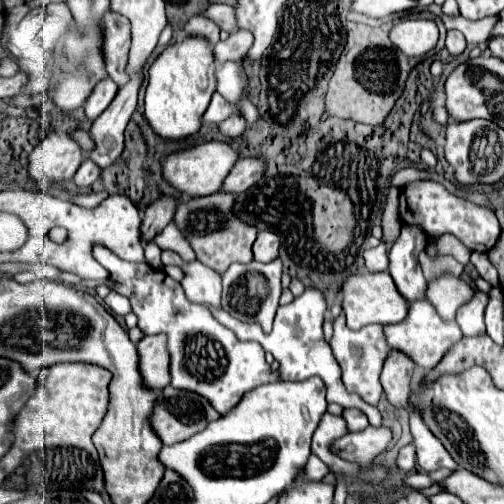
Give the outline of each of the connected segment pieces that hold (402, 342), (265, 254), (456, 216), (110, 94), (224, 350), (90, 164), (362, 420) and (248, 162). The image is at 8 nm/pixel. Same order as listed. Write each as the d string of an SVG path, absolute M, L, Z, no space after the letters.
M415 300L409 304L409 314L403 322L385 326L385 336L391 348L399 348L407 356L411 356L411 360L419 368L433 370L441 362L441 358L463 338L463 332L459 330L457 322L441 320L427 300Z
M261 230L253 244L253 254L255 254L257 262L275 260L279 256L279 236L269 230Z
M413 182L405 190L401 190L399 216L401 216L403 222L417 224L427 232L427 236L431 238L431 242L427 246L429 256L435 256L433 238L437 238L437 236L441 236L445 232L455 234L469 250L477 250L477 252L491 250L495 246L499 234L501 234L499 222L497 222L497 218L495 218L495 214L491 210L449 194L437 182Z
M105 78L105 80L95 84L91 96L85 102L85 114L87 114L89 120L95 120L111 104L111 100L117 94L117 88L119 86L111 78Z
M101 244L93 246L93 256L111 272L113 290L129 298L143 334L167 334L171 352L171 386L197 392L205 396L219 414L227 414L241 402L245 392L255 390L261 384L281 380L279 372L271 372L259 344L239 342L235 334L219 324L205 306L189 302L181 284L163 270L151 268L149 264L121 260Z
M83 160L83 164L79 166L79 170L77 170L77 174L75 174L75 184L79 186L79 188L87 188L87 186L91 186L97 178L99 178L99 174L101 174L101 168L93 162L93 160Z
M355 408L345 410L345 412L343 412L343 418L347 420L349 432L359 432L359 430L363 430L363 428L367 428L367 426L369 426L367 416L365 416L361 410L355 410Z
M257 156L239 158L235 164L235 170L231 170L231 176L227 176L223 190L241 194L251 186L255 186L259 178L263 178L265 170L267 170L267 164L263 164L263 160L259 160Z

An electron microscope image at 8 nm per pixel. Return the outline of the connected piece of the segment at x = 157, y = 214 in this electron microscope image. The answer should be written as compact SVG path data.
M161 196L155 202L151 202L145 210L143 224L141 224L143 240L153 240L173 220L175 208L177 208L175 196Z

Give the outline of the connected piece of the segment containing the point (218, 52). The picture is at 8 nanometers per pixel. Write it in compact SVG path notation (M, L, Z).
M237 30L233 32L225 42L215 44L215 60L217 62L243 62L247 52L253 46L253 36L249 30Z

